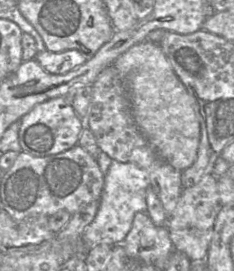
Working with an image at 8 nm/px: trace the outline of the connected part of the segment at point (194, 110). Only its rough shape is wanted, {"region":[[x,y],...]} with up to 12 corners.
{"region":[[160,44],[113,65],[133,119],[179,171],[197,158],[199,106]]}

